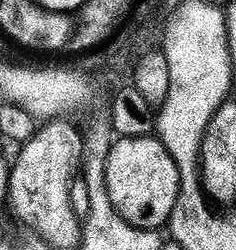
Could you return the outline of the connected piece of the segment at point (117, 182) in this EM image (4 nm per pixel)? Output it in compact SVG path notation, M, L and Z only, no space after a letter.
M154 135L149 136L124 136L116 139L111 153L107 156L107 184L105 190L110 194L119 213L135 228L144 230L159 230L170 221L173 210L177 206L181 178L179 177L179 160L176 153L168 150L162 140Z

